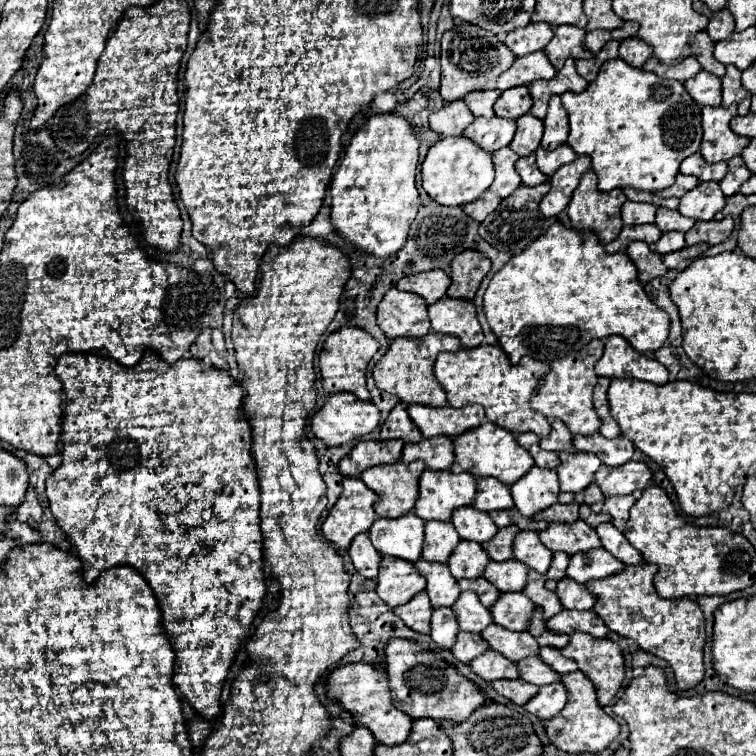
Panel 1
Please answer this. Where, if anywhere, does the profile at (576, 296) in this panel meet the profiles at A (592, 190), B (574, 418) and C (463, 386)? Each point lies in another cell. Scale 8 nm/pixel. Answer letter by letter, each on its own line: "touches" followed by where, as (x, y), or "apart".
A: touches (589, 231)
B: touches (578, 351)
C: touches (521, 358)

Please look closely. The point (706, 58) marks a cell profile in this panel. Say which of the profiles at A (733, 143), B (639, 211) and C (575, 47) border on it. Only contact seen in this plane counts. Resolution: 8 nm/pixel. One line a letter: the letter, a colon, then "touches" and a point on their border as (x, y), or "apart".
A: apart
B: apart
C: apart

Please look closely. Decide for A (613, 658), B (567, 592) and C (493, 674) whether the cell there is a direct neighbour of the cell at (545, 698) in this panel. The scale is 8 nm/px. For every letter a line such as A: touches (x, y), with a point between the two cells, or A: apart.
A: apart
B: apart
C: apart

